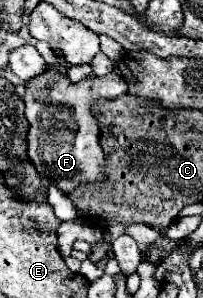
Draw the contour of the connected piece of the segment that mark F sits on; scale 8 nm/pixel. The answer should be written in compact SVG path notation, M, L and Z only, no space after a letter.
M49 66L43 76L31 80L25 96L29 96L27 142L35 168L67 194L83 182L99 180L103 150L99 148L99 132L95 132L95 114L91 112L91 104L97 100L91 78L85 78L79 84L71 84L67 76L61 76L53 66Z

